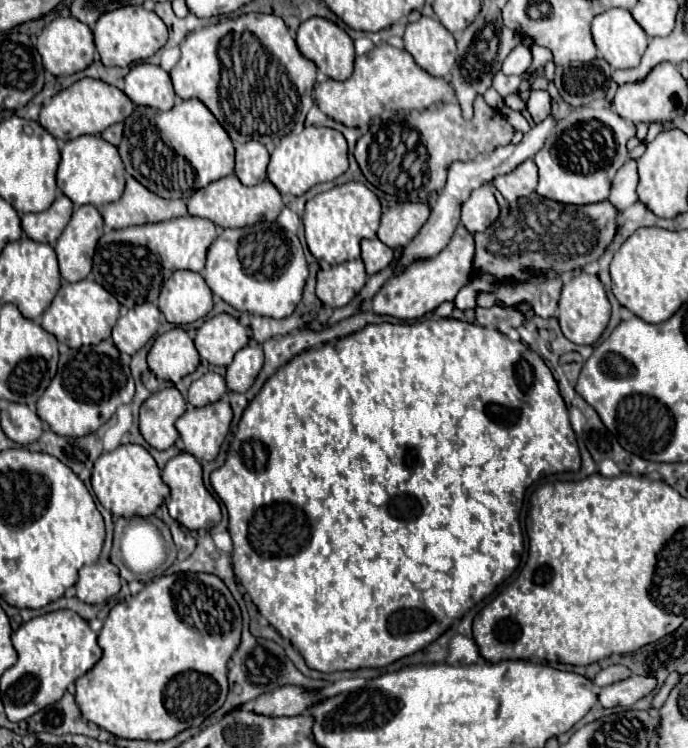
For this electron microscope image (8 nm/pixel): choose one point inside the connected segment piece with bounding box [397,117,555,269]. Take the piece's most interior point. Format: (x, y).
(463, 177)

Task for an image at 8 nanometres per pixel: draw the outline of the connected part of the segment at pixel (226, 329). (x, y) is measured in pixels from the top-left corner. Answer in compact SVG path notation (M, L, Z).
M215 315L207 319L195 335L195 347L199 357L209 365L227 367L235 353L249 343L249 329L243 327L231 315Z

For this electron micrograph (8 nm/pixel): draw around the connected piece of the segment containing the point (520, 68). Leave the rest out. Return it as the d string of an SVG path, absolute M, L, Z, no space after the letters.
M521 43L521 45L517 45L517 47L509 53L509 57L503 61L503 69L501 69L501 71L503 71L505 75L523 75L529 65L531 65L531 53L529 53L529 49Z

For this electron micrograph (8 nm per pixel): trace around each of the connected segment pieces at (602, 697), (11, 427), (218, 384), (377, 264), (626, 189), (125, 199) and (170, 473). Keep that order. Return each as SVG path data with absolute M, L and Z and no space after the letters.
M633 675L625 681L603 687L599 691L599 703L603 707L631 707L653 689L657 689L657 679L653 675Z
M11 403L5 411L1 411L1 427L3 433L19 445L29 445L43 433L43 423L37 413L21 403Z
M205 373L201 379L193 381L189 387L189 403L193 407L205 407L209 403L219 401L223 395L227 393L227 385L225 379L219 373Z
M365 239L361 241L361 259L365 263L367 275L373 275L391 263L393 249L383 245L379 239Z
M629 159L615 175L613 187L609 201L617 205L619 213L623 213L629 205L637 201L637 185L639 185L639 175L637 175L637 161Z
M129 177L123 197L115 203L103 205L101 215L107 227L123 229L183 217L187 215L187 207L181 199L161 199L155 193L149 193L139 181Z
M179 453L177 457L173 457L165 465L165 469L161 471L161 479L171 489L169 499L165 499L169 515L175 521L179 521L183 527L187 527L189 531L211 529L211 527L215 527L221 521L221 507L213 499L213 495L205 489L203 477L201 477L201 463L191 453Z

